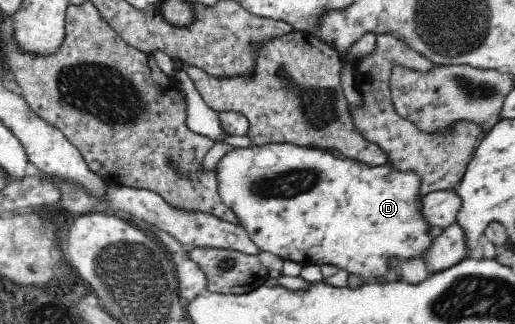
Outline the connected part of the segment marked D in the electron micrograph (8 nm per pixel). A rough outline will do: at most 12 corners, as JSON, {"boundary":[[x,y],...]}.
{"boundary":[[235,147],[220,197],[260,251],[389,277],[435,240],[411,171]]}

